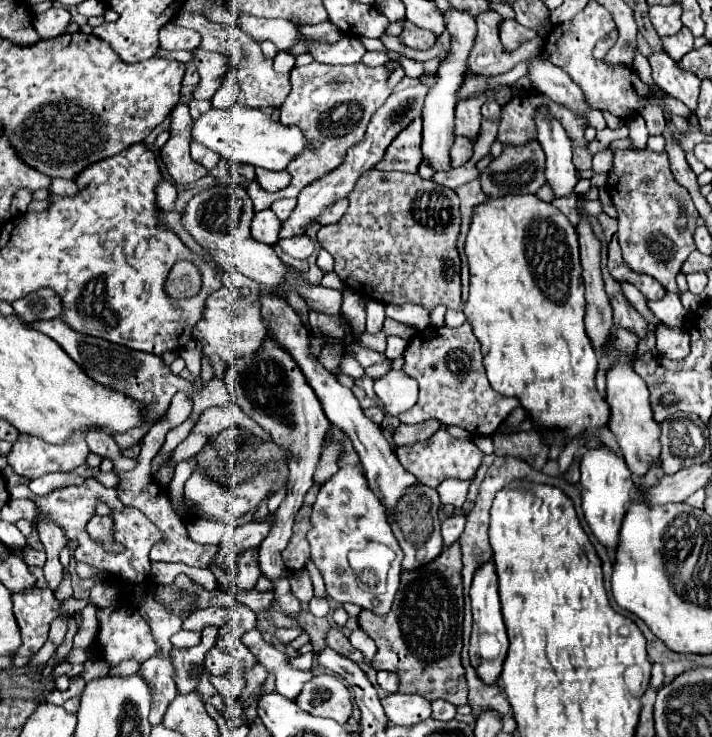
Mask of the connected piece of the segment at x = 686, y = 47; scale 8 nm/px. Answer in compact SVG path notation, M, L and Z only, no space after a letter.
M683 27L677 35L671 35L671 37L665 37L663 39L663 49L675 59L679 61L685 53L689 53L693 49L693 35L689 33L687 27Z

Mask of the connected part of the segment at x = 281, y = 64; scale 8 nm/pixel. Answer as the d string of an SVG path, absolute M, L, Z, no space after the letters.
M279 51L273 61L275 61L273 67L275 67L275 71L279 71L279 73L289 73L289 71L295 67L295 57L289 55L287 51Z

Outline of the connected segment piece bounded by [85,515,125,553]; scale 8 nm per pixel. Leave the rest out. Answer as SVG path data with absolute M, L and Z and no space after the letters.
M93 515L85 527L89 537L97 541L107 553L121 553L125 547L113 539L113 519L111 517L101 517Z

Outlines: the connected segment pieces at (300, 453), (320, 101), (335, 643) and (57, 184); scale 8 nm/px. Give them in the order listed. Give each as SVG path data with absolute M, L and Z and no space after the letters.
M269 339L265 341L263 349L257 351L255 357L247 357L241 361L233 361L225 373L225 381L231 389L231 395L235 397L235 403L247 413L253 421L257 421L271 437L289 449L289 455L293 457L289 461L289 479L287 479L287 495L283 503L277 509L277 521L271 529L271 533L265 537L265 541L259 547L259 565L263 575L273 583L279 577L287 575L287 567L281 559L281 551L287 547L291 535L293 535L293 521L297 511L301 509L303 495L313 485L313 473L319 463L319 455L323 449L323 437L329 429L329 419L325 417L321 403L317 401L317 395L313 389L309 389L305 377L301 377L301 371L297 365L293 365L293 359L277 349Z
M309 63L305 67L295 67L291 71L291 85L293 91L281 105L281 123L283 125L297 125L305 139L319 141L317 149L307 147L297 157L291 159L287 165L287 173L291 175L291 183L275 193L265 191L259 181L251 181L247 193L253 201L255 211L269 209L273 201L283 197L297 197L297 193L313 179L323 177L325 173L333 171L345 159L349 147L359 143L365 137L369 119L373 113L385 105L391 91L387 89L389 71L385 67L367 67L365 63L355 65L325 65L325 63Z
M331 627L331 629L327 631L325 643L327 643L331 649L335 649L337 653L341 653L343 657L349 657L349 659L355 661L355 663L363 663L363 653L349 643L349 639L341 633L339 627Z
M51 179L51 193L57 195L75 195L77 193L77 185L69 179Z

